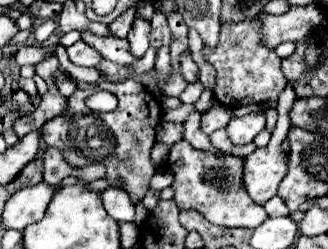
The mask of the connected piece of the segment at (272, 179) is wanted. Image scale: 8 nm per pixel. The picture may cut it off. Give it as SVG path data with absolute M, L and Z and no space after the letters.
M278 106L278 126L272 132L270 144L266 148L256 148L244 160L244 184L256 204L266 204L266 200L278 192L278 184L288 172L288 156L280 146L290 126L290 112Z

